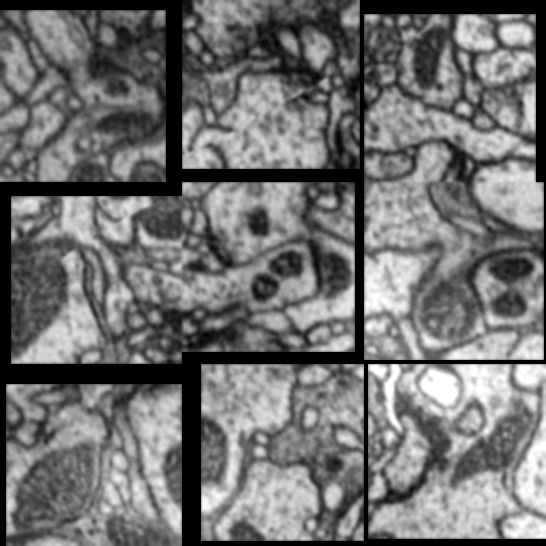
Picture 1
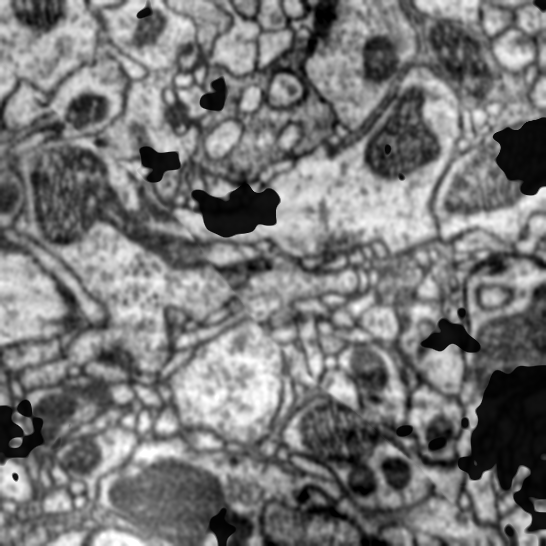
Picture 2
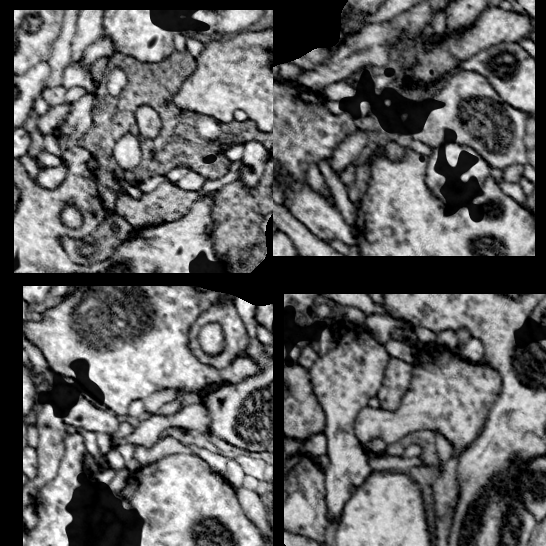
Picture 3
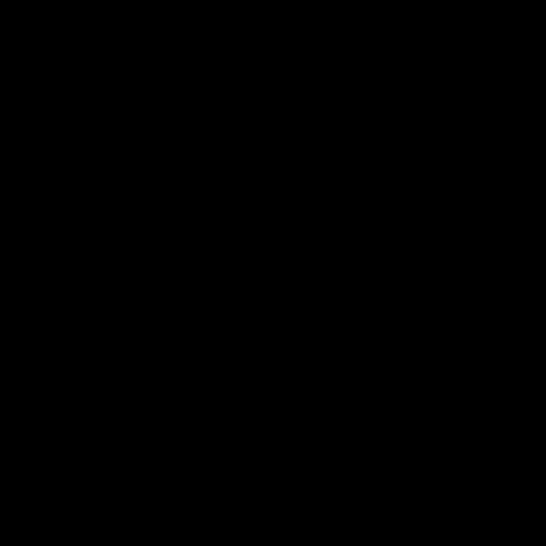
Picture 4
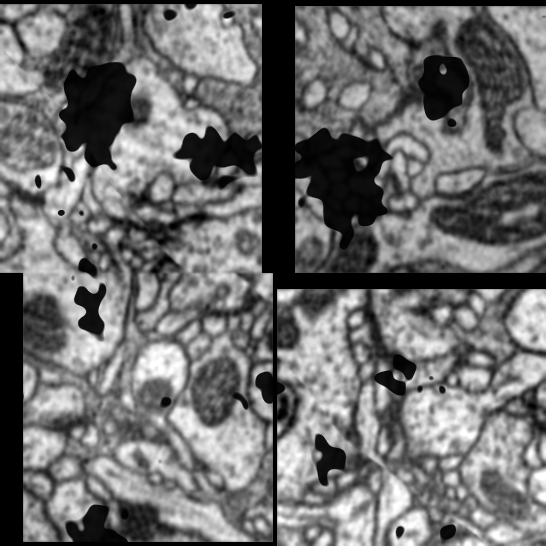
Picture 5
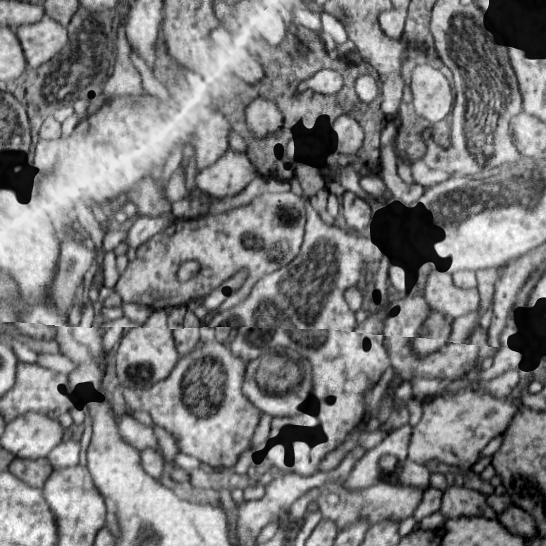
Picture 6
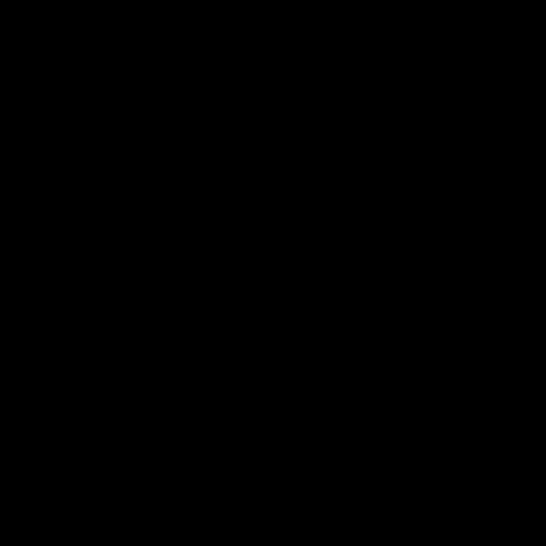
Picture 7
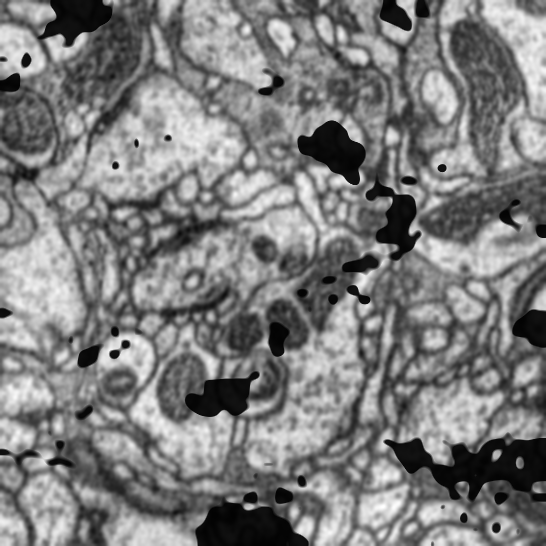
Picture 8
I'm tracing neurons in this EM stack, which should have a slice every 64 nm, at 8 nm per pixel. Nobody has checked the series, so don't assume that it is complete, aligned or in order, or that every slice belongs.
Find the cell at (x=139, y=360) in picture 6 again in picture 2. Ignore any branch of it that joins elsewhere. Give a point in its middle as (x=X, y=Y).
(x=436, y=420)

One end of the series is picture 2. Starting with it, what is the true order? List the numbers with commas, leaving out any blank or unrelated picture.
2, 1, 3, 5, 8, 6

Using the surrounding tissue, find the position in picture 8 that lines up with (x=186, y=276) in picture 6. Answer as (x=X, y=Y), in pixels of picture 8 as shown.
(x=195, y=282)

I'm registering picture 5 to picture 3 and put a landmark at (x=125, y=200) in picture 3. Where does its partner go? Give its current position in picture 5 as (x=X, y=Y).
(x=392, y=75)

